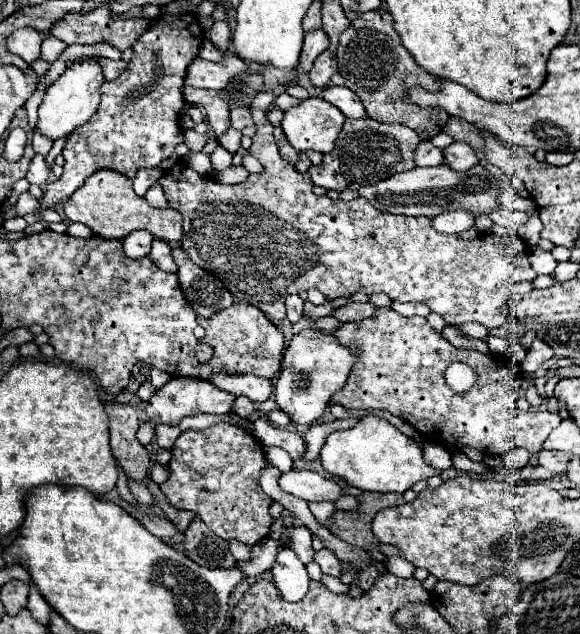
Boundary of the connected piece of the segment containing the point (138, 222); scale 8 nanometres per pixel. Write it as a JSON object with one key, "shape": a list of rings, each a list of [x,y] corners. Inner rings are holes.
{"shape":[[[108,169],[96,171],[88,181],[76,189],[70,201],[64,203],[64,213],[70,221],[84,223],[92,229],[94,235],[102,239],[124,239],[128,233],[136,229],[146,229],[154,237],[164,241],[180,241],[182,239],[182,217],[174,209],[152,209],[146,199],[138,197],[132,189],[132,181],[120,173],[112,173]]]}

